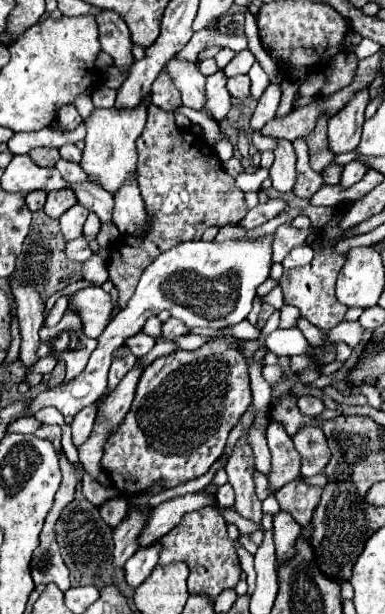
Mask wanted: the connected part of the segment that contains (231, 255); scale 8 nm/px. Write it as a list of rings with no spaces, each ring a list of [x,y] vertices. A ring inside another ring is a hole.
[[[274,234],[250,240],[226,240],[222,244],[198,240],[178,244],[172,250],[162,252],[162,256],[158,256],[144,270],[128,306],[116,314],[116,318],[106,326],[106,330],[98,338],[98,348],[92,352],[86,370],[58,388],[40,392],[30,406],[30,414],[34,414],[42,406],[54,406],[64,416],[74,416],[84,406],[104,398],[108,394],[108,368],[112,362],[112,352],[118,346],[122,346],[128,336],[138,334],[146,318],[152,314],[170,310],[170,314],[182,320],[188,328],[214,328],[214,330],[244,320],[252,310],[256,288],[270,276],[272,240]]]

